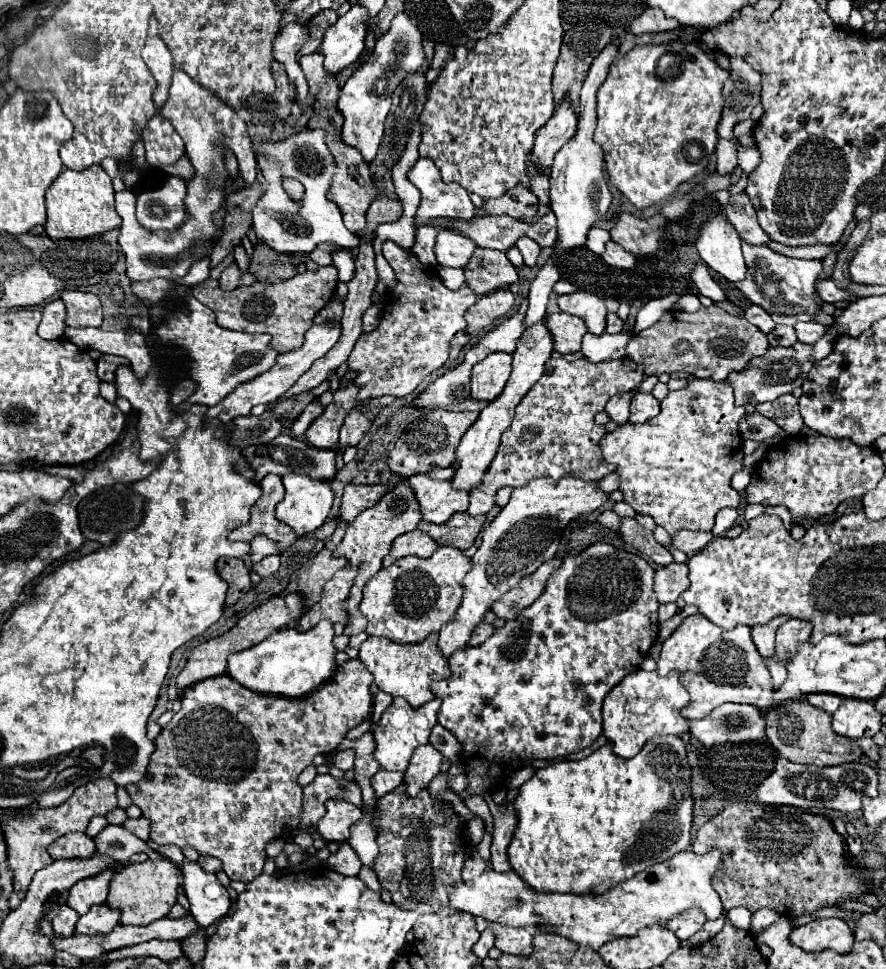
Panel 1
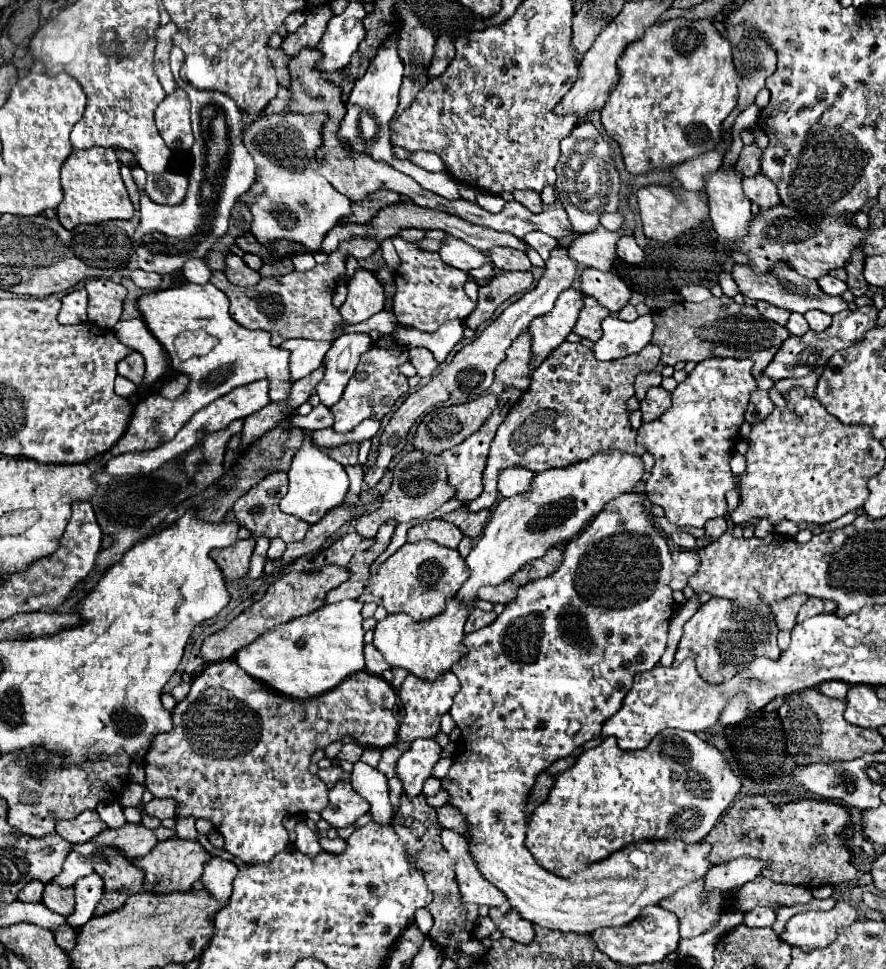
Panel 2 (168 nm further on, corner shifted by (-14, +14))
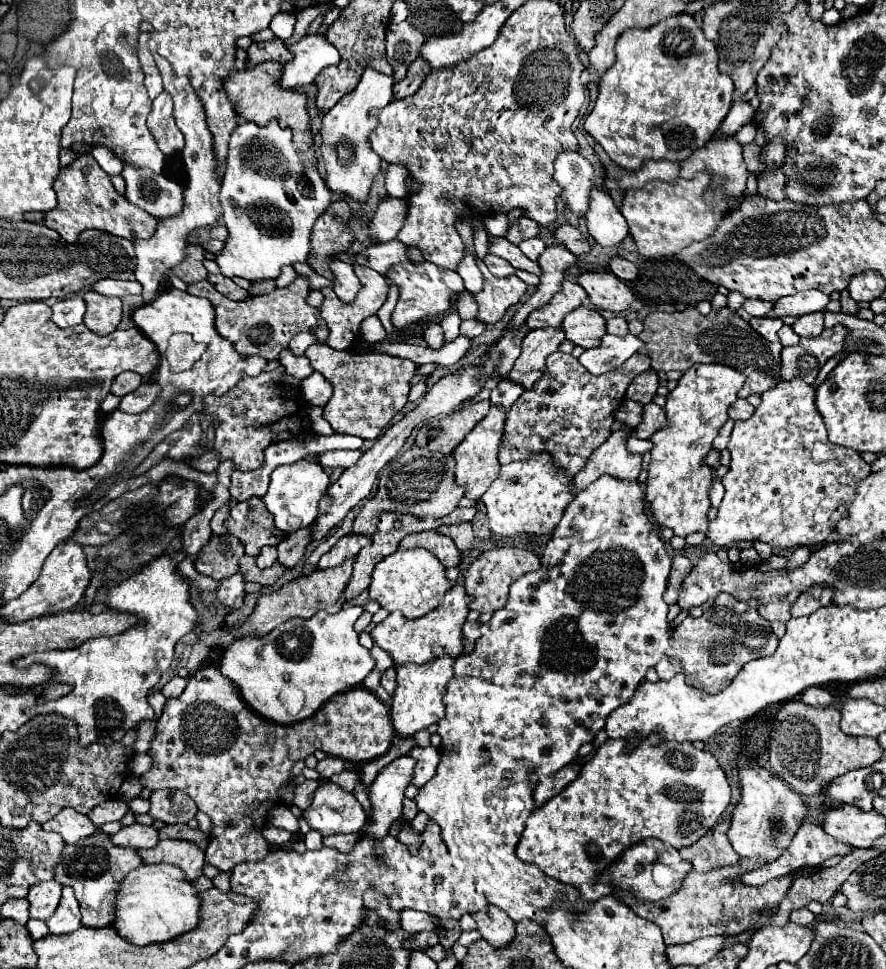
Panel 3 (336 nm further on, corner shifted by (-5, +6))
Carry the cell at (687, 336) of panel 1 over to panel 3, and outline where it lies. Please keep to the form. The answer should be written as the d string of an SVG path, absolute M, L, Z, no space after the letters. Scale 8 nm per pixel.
M687 307L683 313L675 311L674 313L651 313L645 317L645 329L641 331L641 341L645 343L641 347L641 351L645 355L651 357L651 369L655 371L687 371L689 367L693 367L695 363L723 363L723 365L729 365L729 367L735 367L739 369L747 381L745 385L741 387L741 397L749 397L753 393L765 393L767 389L771 389L773 385L777 385L777 373L781 369L781 359L779 359L779 353L783 349L783 345L777 341L777 343L771 343L767 341L765 337L761 337L745 319L741 319L737 313L733 313L731 309L723 307L721 311L711 311L709 315L701 315L695 307Z

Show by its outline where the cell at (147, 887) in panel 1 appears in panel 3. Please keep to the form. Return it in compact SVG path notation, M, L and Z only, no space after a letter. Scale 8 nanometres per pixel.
M175 839L159 841L155 847L139 849L137 853L145 865L169 863L179 867L185 873L187 881L195 881L197 877L203 875L205 853L189 841L175 841Z

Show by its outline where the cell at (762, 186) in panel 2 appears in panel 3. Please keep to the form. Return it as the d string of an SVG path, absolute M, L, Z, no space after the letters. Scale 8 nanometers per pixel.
M765 171L761 175L757 175L757 193L761 197L773 199L773 201L781 201L783 195L783 187L785 187L785 175L781 171Z

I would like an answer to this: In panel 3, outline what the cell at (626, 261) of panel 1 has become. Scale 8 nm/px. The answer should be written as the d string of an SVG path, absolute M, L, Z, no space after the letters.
M613 255L609 259L609 269L611 269L611 273L615 273L623 281L631 281L637 277L637 267L619 255Z

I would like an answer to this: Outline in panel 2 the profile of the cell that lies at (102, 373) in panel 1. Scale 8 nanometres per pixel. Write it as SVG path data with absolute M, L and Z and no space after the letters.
M130 353L126 359L118 363L118 375L130 379L134 385L142 385L144 381L144 357L140 353Z

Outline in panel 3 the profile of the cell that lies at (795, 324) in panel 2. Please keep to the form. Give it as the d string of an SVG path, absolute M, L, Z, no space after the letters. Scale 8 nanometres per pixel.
M783 325L783 327L781 327L781 331L779 331L779 341L781 341L785 347L787 347L787 345L797 345L799 335L793 331L793 327Z

